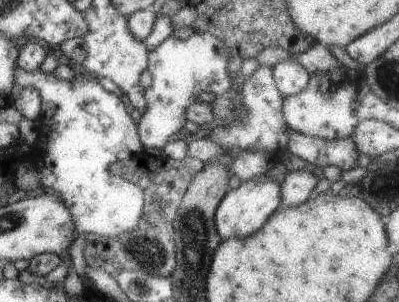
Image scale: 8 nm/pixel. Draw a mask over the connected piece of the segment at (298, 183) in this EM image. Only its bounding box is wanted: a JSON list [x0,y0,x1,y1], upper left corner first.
[280,171,318,207]

